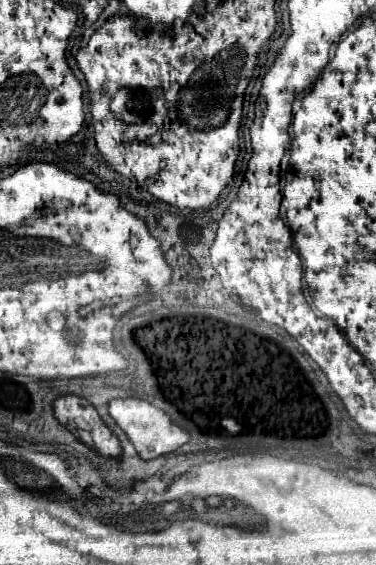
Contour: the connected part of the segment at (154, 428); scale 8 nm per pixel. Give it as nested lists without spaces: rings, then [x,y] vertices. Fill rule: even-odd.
[[[116,398],[116,400],[110,400],[108,412],[114,418],[114,422],[126,432],[126,436],[134,444],[138,456],[144,458],[144,460],[152,460],[152,458],[164,456],[168,452],[174,452],[176,448],[180,448],[182,444],[186,444],[190,440],[190,434],[184,428],[176,426],[166,412],[158,410],[156,406],[148,404],[146,400],[140,400],[140,398]]]

